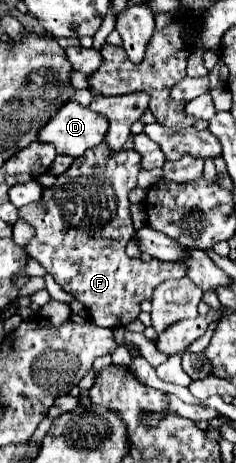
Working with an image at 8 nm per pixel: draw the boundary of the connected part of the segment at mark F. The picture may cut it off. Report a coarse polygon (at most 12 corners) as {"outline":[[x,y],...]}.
{"outline":[[88,151],[20,207],[26,253],[122,327],[184,263],[126,255],[140,155]]}

